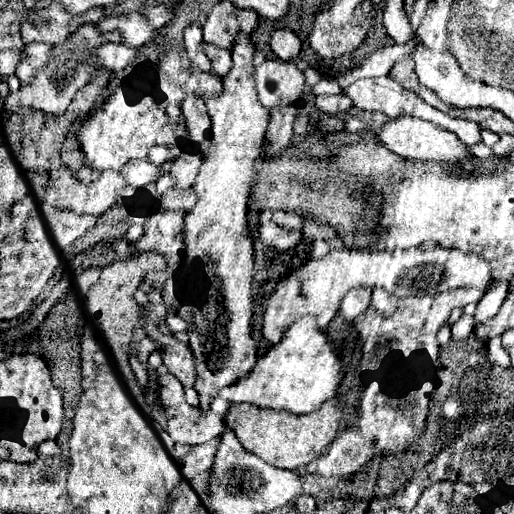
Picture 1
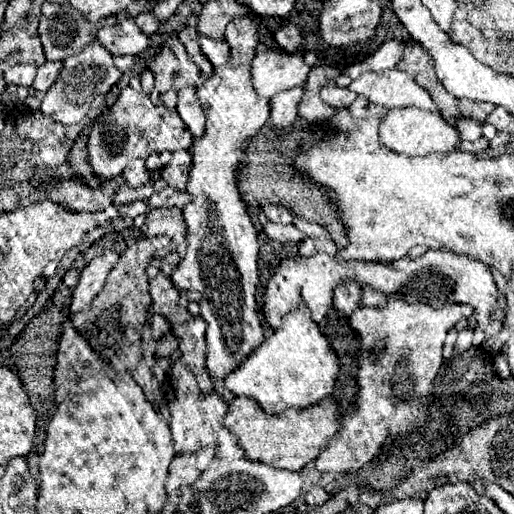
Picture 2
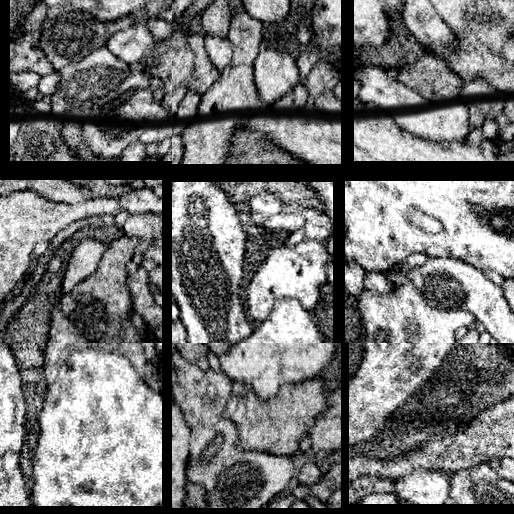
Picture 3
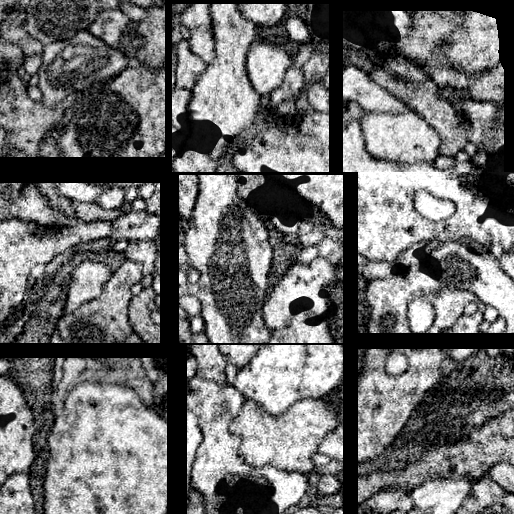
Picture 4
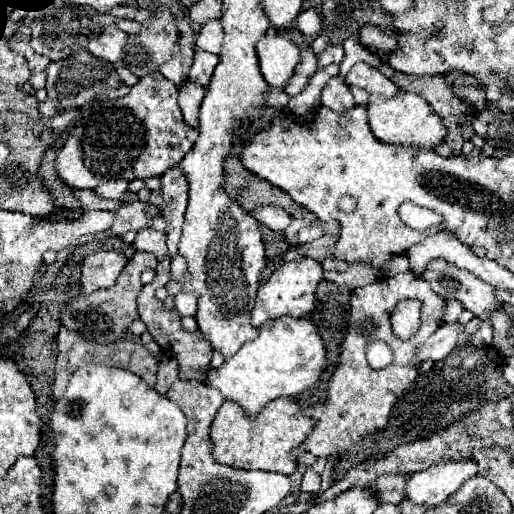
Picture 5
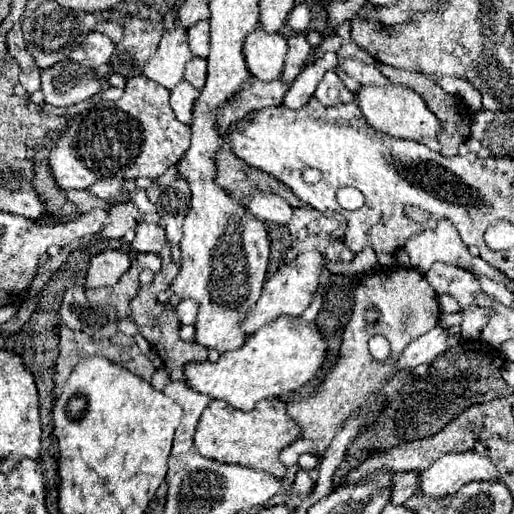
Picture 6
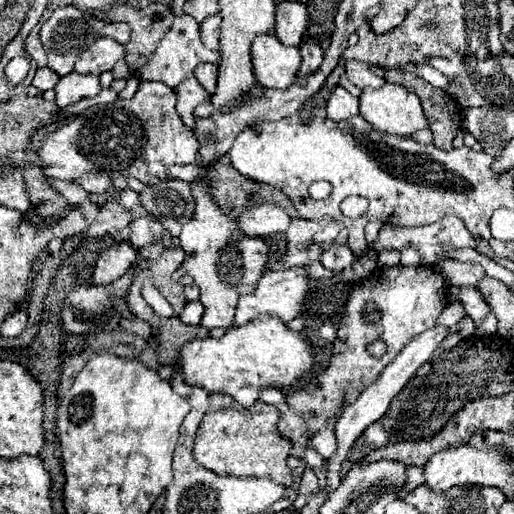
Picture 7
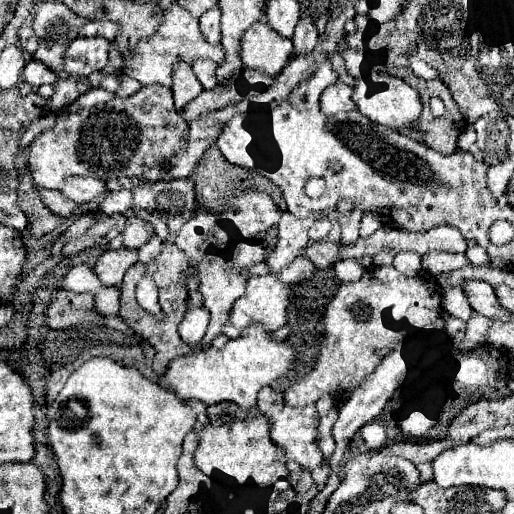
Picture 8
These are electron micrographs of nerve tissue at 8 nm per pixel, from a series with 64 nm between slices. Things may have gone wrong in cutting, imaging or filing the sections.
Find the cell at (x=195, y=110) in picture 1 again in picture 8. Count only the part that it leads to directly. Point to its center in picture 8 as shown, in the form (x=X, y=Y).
(x=185, y=87)

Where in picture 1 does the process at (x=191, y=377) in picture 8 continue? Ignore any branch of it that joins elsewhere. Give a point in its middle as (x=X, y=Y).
(x=297, y=377)

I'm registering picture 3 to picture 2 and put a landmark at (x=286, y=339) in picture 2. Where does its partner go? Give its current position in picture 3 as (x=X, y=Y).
(x=278, y=330)

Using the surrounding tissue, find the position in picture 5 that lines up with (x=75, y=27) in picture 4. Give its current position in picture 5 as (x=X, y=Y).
(x=82, y=42)

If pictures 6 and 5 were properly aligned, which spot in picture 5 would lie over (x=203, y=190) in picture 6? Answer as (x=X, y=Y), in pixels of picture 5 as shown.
(x=201, y=195)

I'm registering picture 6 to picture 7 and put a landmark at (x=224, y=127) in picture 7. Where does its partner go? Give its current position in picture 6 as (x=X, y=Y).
(x=216, y=117)

